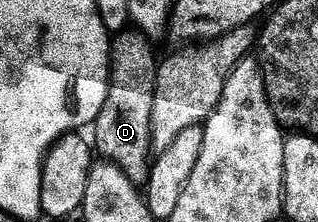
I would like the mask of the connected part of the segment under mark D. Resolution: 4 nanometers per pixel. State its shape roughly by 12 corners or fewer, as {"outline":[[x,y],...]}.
{"outline":[[135,29],[111,40],[94,124],[99,158],[136,185],[153,154],[158,58]]}

